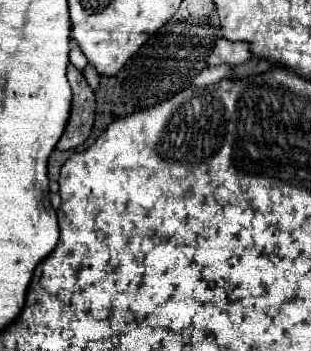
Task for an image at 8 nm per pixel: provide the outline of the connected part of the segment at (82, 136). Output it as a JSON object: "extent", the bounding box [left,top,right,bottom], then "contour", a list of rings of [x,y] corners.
{"extent":[57,63,95,151],"contour":[[[71,63],[67,67],[67,79],[73,89],[73,103],[71,103],[71,115],[67,121],[67,127],[57,143],[59,151],[69,151],[79,147],[93,129],[93,113],[95,113],[95,95],[89,83],[85,81],[83,73],[75,69]]]}

